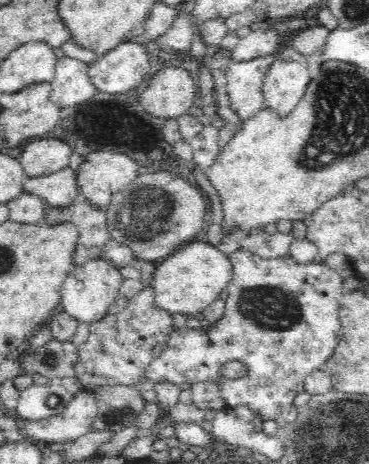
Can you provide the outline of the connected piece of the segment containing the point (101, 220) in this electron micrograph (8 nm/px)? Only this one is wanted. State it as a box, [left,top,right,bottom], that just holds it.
[43,191,111,266]

